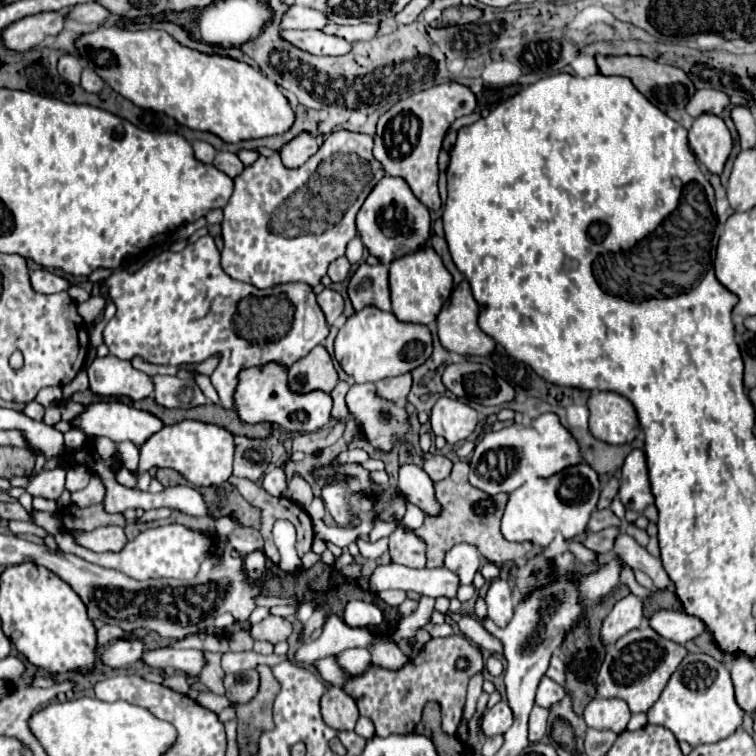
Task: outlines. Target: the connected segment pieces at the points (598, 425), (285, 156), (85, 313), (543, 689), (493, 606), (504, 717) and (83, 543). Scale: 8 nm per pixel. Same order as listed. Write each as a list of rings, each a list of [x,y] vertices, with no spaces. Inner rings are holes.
[[[598,391],[588,399],[588,409],[590,431],[596,439],[604,443],[630,443],[640,431],[636,409],[624,395],[612,391]]]
[[[300,133],[298,137],[294,137],[282,151],[282,163],[290,169],[296,169],[300,165],[304,165],[316,151],[318,151],[318,141],[316,137],[312,137],[310,133]]]
[[[92,297],[86,303],[78,303],[78,315],[84,319],[84,323],[90,327],[104,311],[106,299],[104,297]]]
[[[544,677],[538,685],[538,693],[536,693],[536,705],[550,709],[552,705],[556,705],[560,699],[566,697],[566,689],[560,687],[556,681]]]
[[[506,579],[492,581],[486,595],[486,605],[488,605],[488,617],[500,629],[510,623],[512,613],[514,613],[514,599],[512,599],[512,587]]]
[[[502,699],[500,703],[496,703],[486,715],[484,715],[484,723],[482,723],[482,731],[486,737],[494,737],[494,735],[502,735],[510,729],[512,725],[512,711],[506,699]]]
[[[98,527],[96,531],[84,531],[84,533],[72,533],[76,543],[80,547],[86,547],[96,553],[104,551],[122,551],[124,545],[128,543],[124,529],[122,527]]]

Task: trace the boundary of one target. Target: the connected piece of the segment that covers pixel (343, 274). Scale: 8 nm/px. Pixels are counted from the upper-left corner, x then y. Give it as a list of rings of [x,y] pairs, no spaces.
[[[340,257],[340,259],[336,259],[336,261],[328,267],[328,277],[330,277],[334,283],[344,281],[344,279],[348,277],[348,273],[350,273],[350,267],[352,267],[352,263],[350,263],[346,257]]]

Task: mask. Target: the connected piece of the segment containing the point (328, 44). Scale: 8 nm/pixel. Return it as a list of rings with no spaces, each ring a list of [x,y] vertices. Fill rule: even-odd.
[[[282,31],[280,37],[312,55],[346,55],[352,49],[346,39],[324,35],[322,31]]]

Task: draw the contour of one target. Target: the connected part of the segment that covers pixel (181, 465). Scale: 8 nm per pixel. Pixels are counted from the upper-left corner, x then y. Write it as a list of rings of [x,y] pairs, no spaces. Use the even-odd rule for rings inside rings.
[[[182,421],[176,425],[166,425],[154,435],[150,435],[140,447],[140,461],[136,475],[150,471],[152,467],[168,467],[178,471],[186,481],[194,487],[212,487],[228,481],[232,475],[232,457],[234,457],[234,443],[232,433],[218,425],[200,423],[200,421]]]

